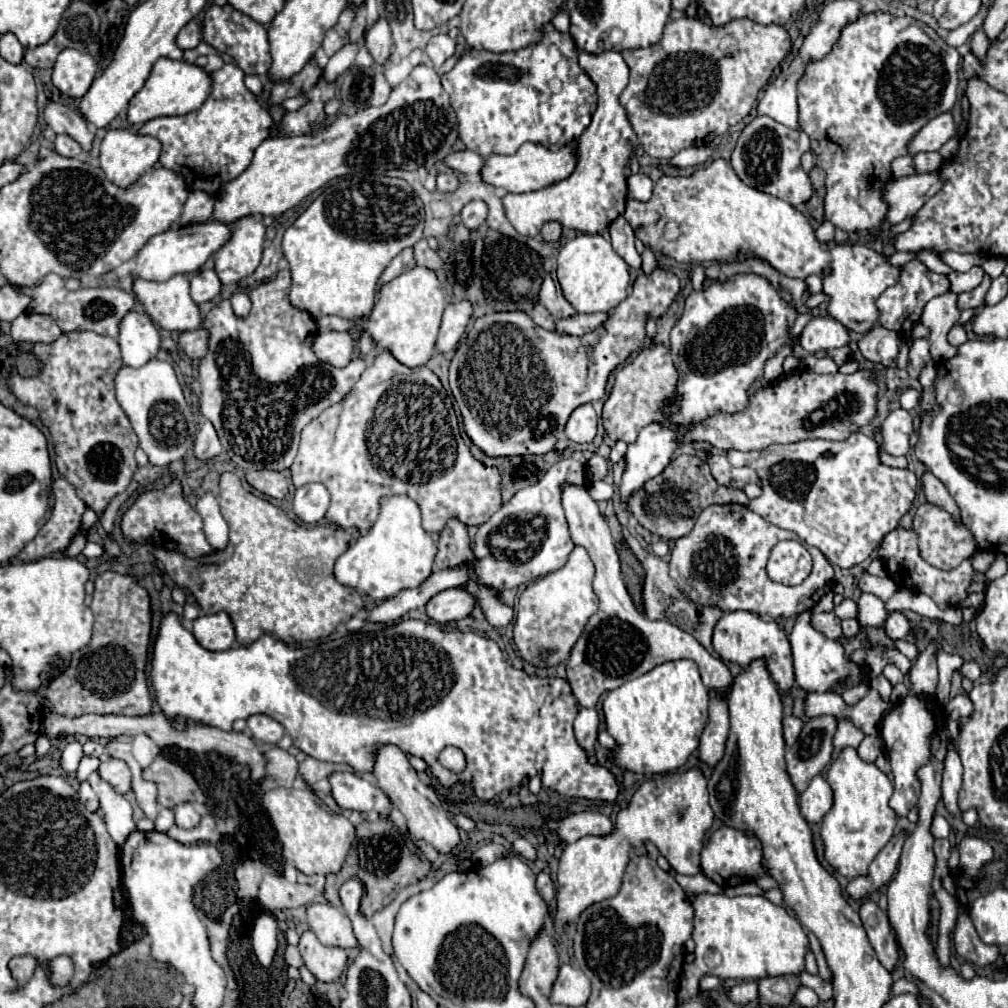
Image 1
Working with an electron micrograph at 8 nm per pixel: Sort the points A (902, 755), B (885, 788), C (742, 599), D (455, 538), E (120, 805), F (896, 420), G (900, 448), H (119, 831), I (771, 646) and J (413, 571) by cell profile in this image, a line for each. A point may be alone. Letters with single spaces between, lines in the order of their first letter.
A
B
C
D
E H
F G
I
J

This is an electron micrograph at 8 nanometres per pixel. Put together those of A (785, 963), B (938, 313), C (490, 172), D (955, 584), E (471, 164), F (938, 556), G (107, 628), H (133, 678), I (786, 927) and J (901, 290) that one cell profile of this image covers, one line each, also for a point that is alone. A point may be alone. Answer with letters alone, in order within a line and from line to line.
A I
B
C
D
E
F
G H
J

